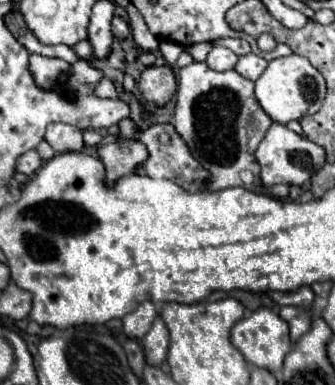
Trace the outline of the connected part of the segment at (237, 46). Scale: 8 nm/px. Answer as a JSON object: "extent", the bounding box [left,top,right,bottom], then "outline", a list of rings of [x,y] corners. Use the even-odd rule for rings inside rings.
{"extent":[215,39,251,55],"outline":[[[219,39],[219,41],[215,41],[215,45],[223,45],[223,47],[231,49],[235,55],[247,55],[247,53],[251,53],[249,43],[243,41],[243,39]]]}

